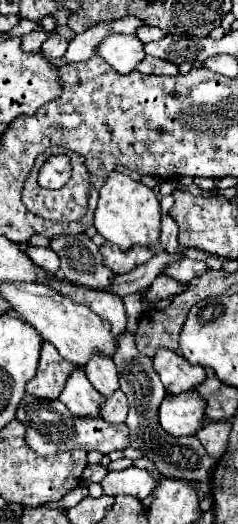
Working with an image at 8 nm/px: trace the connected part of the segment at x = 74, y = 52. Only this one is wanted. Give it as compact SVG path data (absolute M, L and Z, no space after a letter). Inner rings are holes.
M124 16L122 20L110 20L110 22L100 22L94 24L92 28L88 28L84 34L78 34L70 46L68 52L64 54L66 62L82 62L88 60L92 56L92 52L96 50L96 46L110 34L122 34L124 30L128 30L128 34L136 34L138 28L142 28L144 22L136 16Z

